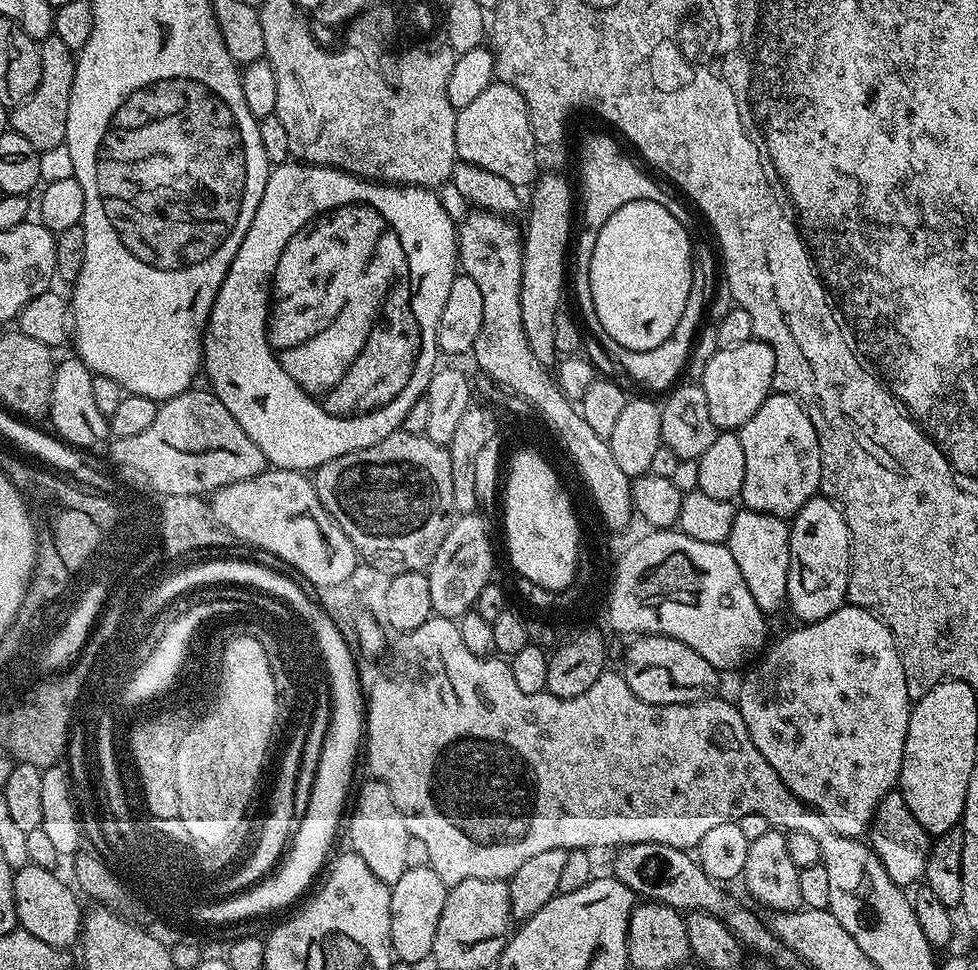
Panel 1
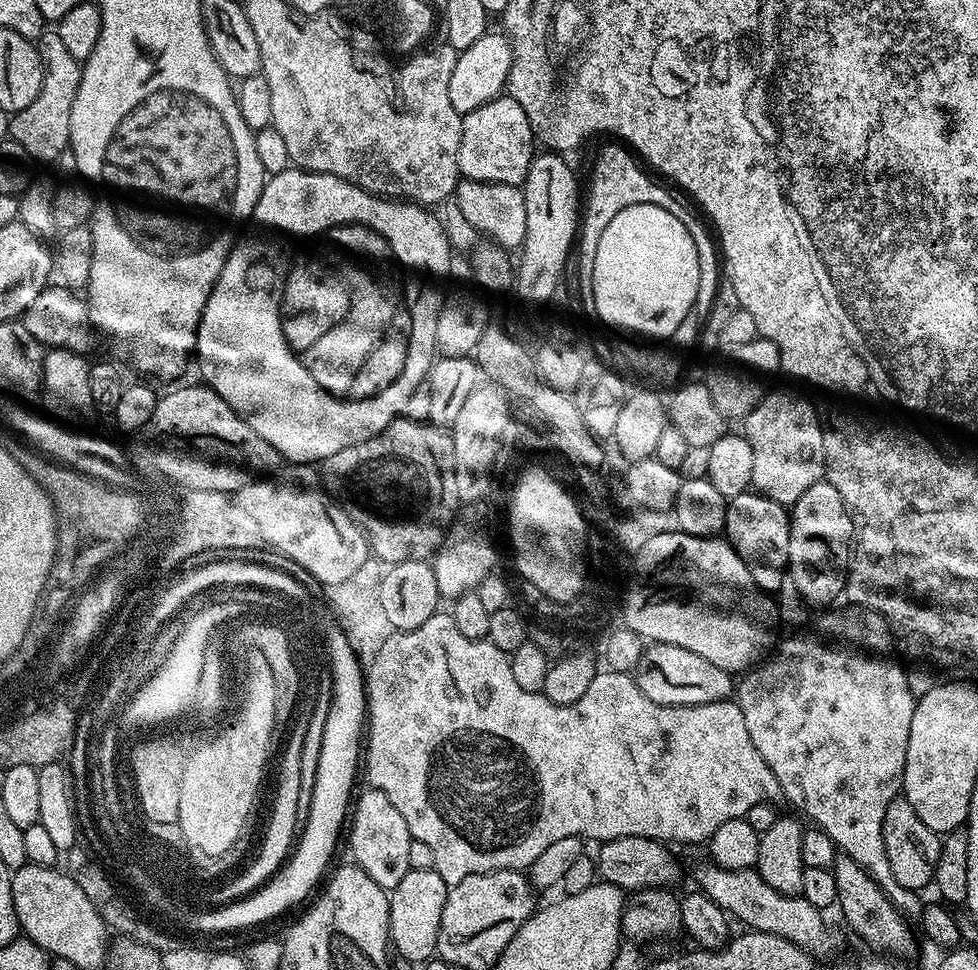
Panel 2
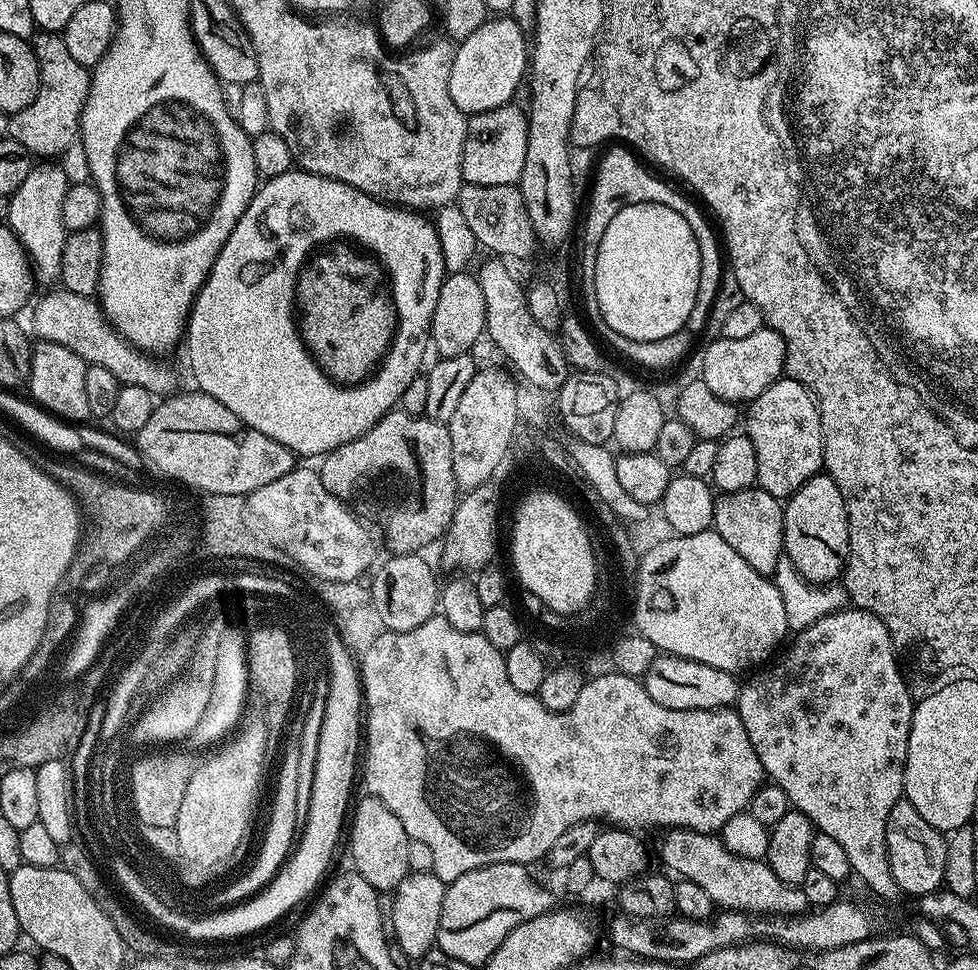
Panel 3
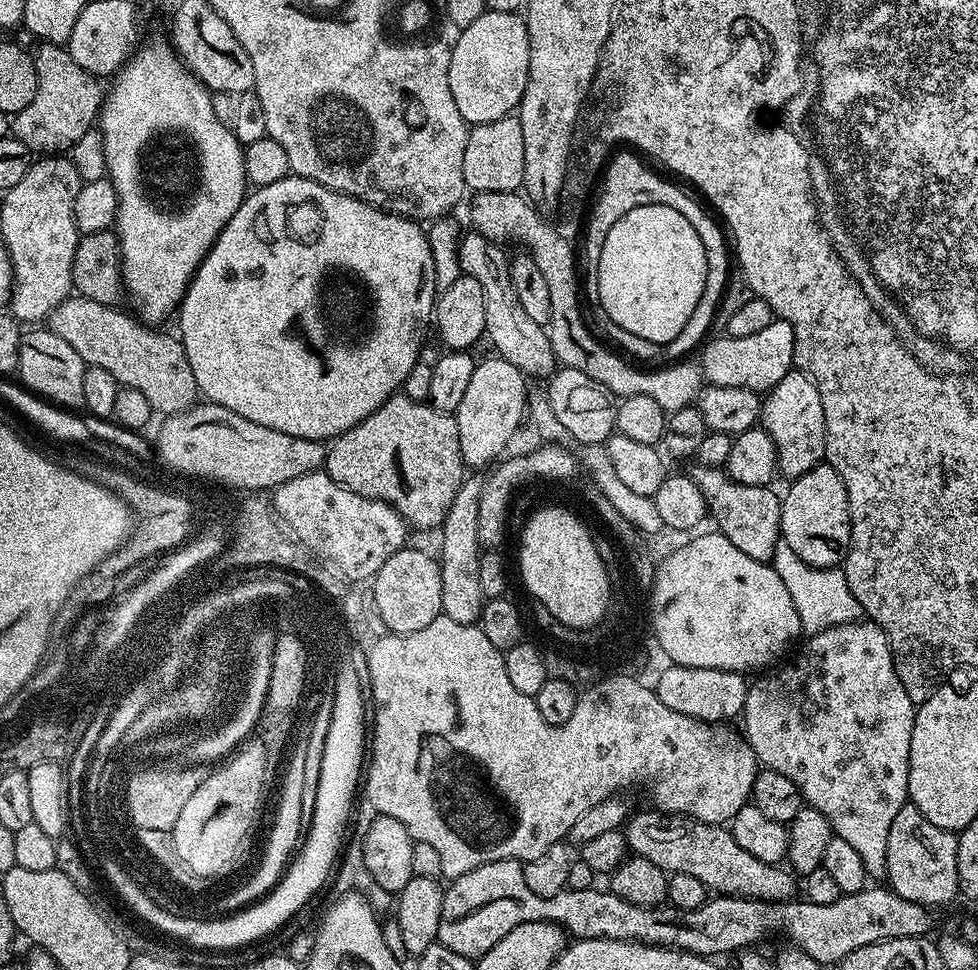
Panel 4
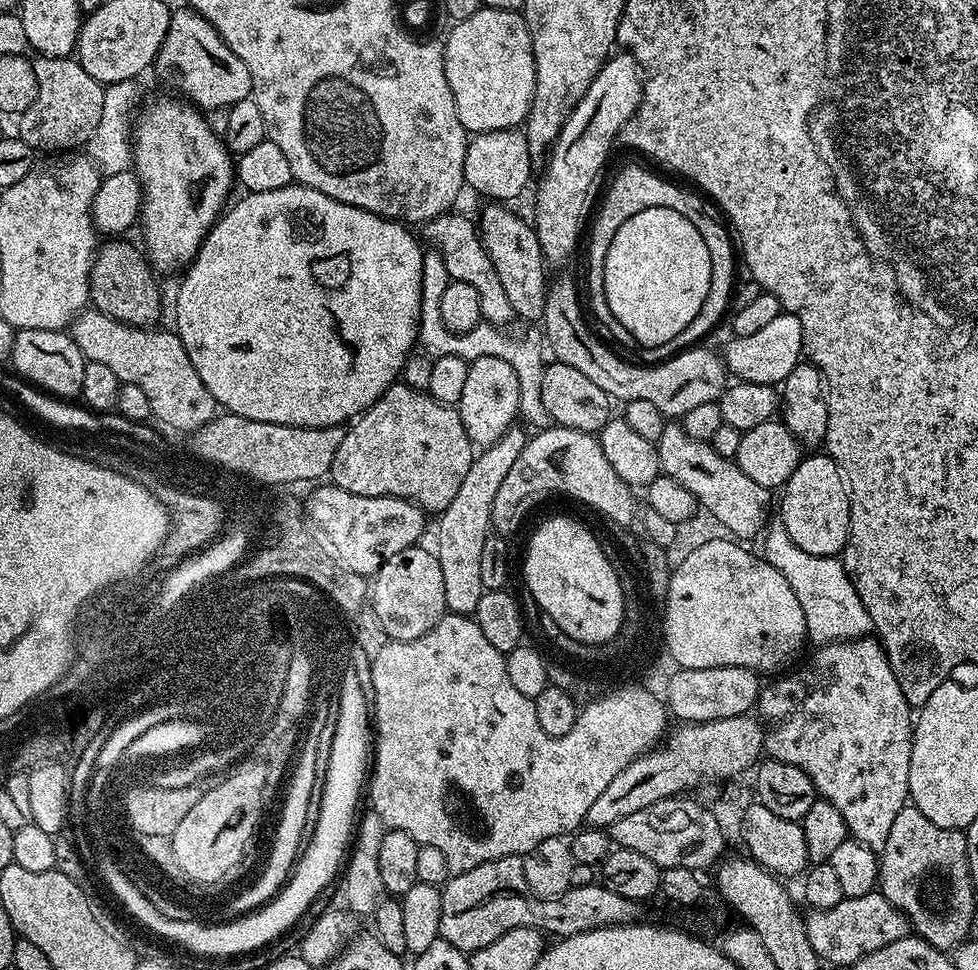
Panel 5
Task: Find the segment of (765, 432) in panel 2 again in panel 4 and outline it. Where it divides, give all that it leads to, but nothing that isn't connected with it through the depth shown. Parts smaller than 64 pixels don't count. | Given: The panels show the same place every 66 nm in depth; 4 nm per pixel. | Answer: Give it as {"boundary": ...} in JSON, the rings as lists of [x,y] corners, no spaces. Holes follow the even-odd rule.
{"boundary":[[[793,370],[763,397],[759,427],[765,428],[776,447],[776,467],[789,481],[806,474],[825,459],[826,422],[822,414],[822,398],[818,386],[805,372]]]}

